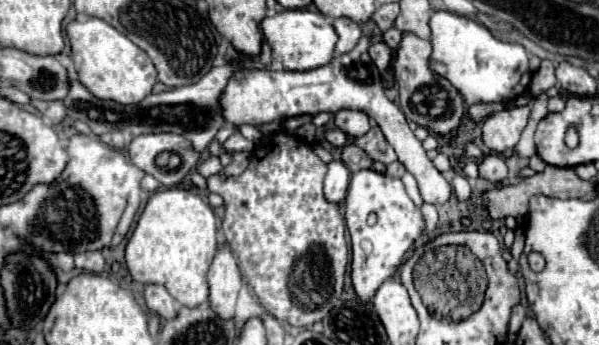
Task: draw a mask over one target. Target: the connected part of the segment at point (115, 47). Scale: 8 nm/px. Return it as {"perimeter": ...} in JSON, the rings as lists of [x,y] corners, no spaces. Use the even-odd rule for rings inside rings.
{"perimeter":[[[87,18],[85,22],[73,20],[67,24],[67,36],[77,78],[87,86],[87,90],[91,90],[91,94],[125,106],[137,104],[151,94],[151,88],[157,82],[157,70],[151,58],[111,24],[101,18]]]}

